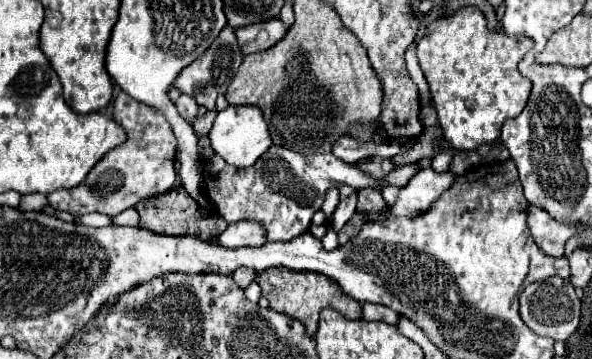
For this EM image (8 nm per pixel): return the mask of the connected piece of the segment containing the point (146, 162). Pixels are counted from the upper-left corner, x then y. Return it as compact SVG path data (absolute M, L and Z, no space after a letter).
M119 93L113 103L113 117L127 131L127 141L109 153L91 169L85 181L75 189L63 189L47 195L47 203L57 211L67 211L71 215L85 213L103 213L109 217L119 215L121 211L135 207L135 203L151 199L155 195L167 193L175 183L175 153L177 141L171 125L157 109L135 101L127 93Z

